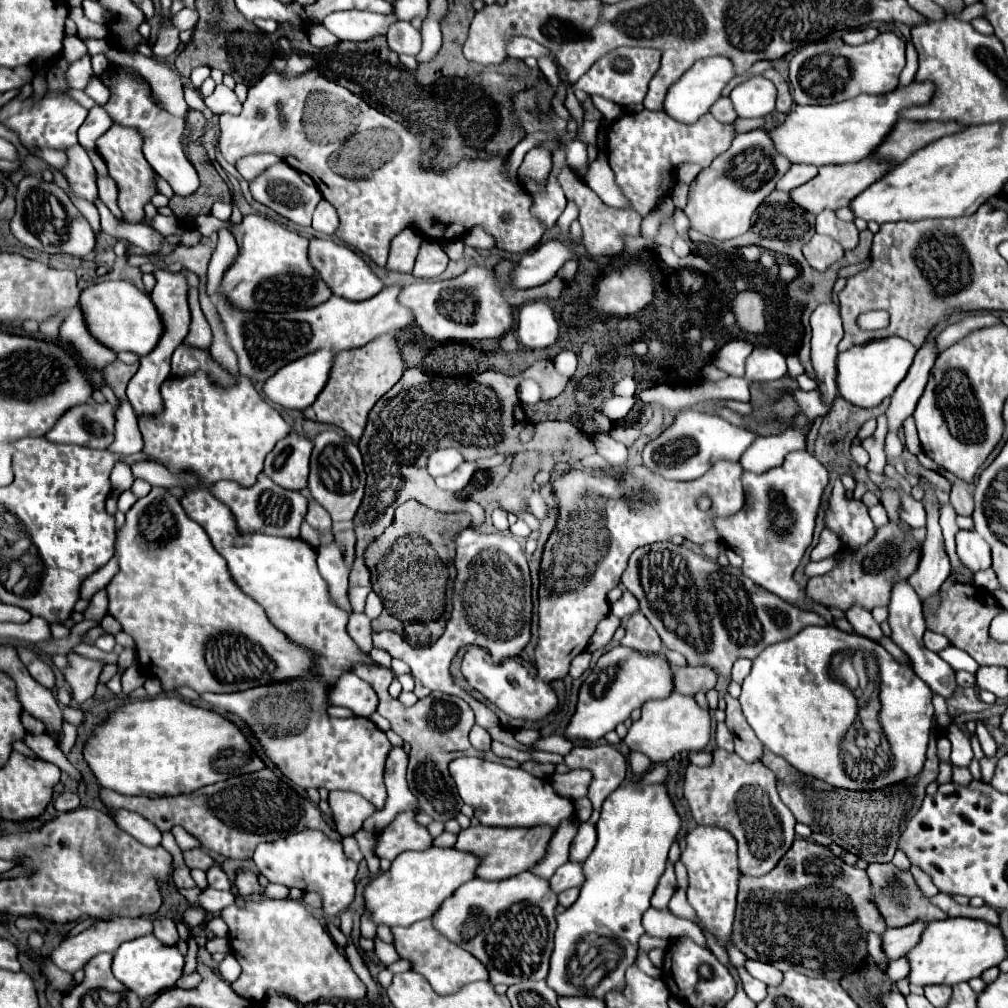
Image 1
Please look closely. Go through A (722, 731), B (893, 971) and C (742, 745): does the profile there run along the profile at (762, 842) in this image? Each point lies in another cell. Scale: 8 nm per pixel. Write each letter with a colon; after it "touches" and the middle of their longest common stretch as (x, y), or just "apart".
A: touches (726, 750)
B: apart
C: touches (746, 760)

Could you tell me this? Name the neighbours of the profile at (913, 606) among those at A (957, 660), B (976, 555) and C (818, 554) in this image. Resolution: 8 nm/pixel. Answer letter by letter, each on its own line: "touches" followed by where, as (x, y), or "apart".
A: touches (946, 662)
B: apart
C: apart

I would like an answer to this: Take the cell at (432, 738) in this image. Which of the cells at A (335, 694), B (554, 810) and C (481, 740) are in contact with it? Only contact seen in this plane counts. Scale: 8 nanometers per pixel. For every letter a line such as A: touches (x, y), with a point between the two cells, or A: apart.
A: touches (370, 685)
B: touches (453, 779)
C: touches (468, 737)

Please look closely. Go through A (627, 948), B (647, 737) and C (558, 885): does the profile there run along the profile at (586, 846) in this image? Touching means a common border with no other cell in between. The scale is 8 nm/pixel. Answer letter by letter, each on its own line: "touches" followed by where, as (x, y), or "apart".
A: touches (594, 846)
B: apart
C: touches (575, 861)

